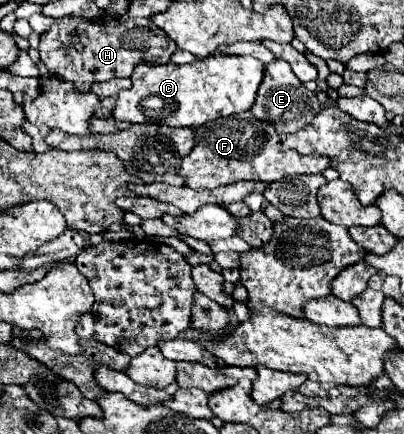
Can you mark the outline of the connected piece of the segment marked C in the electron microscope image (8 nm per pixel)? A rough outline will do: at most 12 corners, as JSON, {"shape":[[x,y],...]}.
{"shape":[[262,61],[138,65],[114,119],[198,127],[250,111]]}

